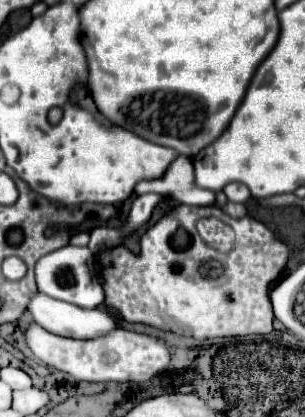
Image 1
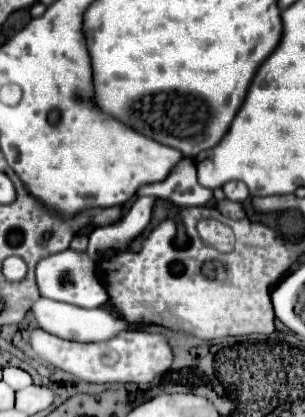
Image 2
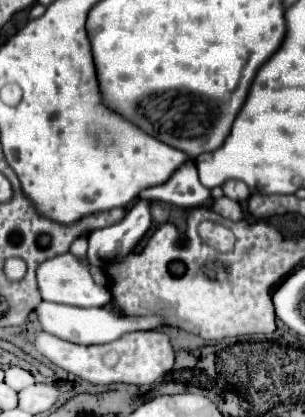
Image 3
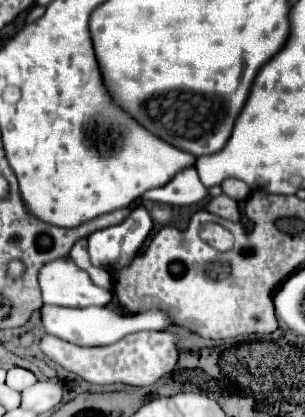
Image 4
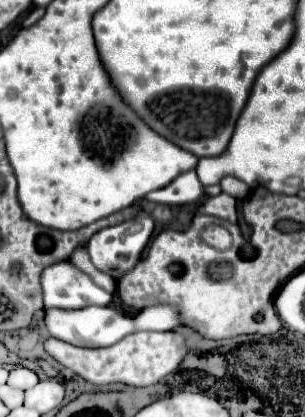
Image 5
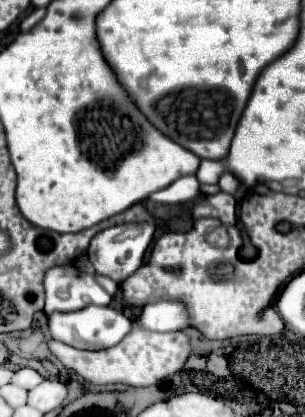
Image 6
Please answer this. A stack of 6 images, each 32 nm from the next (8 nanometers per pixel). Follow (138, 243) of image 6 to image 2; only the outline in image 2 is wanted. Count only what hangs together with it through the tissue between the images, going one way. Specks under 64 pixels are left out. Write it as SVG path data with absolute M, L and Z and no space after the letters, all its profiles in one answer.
M142 196L134 200L130 212L118 224L114 224L114 228L106 226L94 228L90 234L88 254L96 258L98 254L126 250L126 246L150 224L150 214L154 204L156 204L154 196Z

